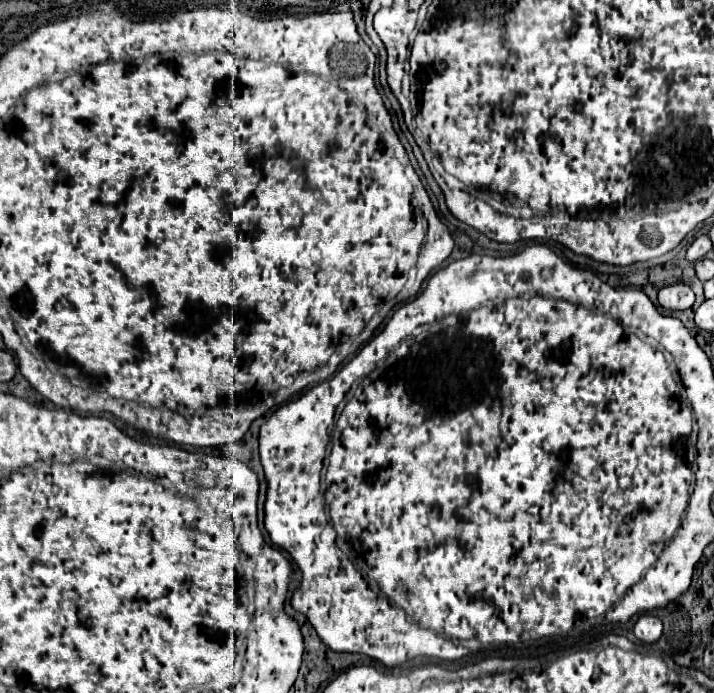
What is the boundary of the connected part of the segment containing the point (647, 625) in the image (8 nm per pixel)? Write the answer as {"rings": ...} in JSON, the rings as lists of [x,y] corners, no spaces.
{"rings":[[[651,614],[639,616],[639,620],[637,620],[635,628],[633,628],[635,636],[639,640],[643,640],[643,642],[655,642],[655,640],[659,640],[661,630],[663,630],[661,620],[657,616],[651,616]]]}

